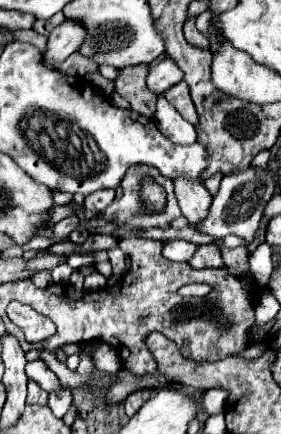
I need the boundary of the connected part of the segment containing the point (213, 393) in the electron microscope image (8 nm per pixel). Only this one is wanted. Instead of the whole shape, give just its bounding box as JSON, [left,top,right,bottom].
[200,390,226,416]

